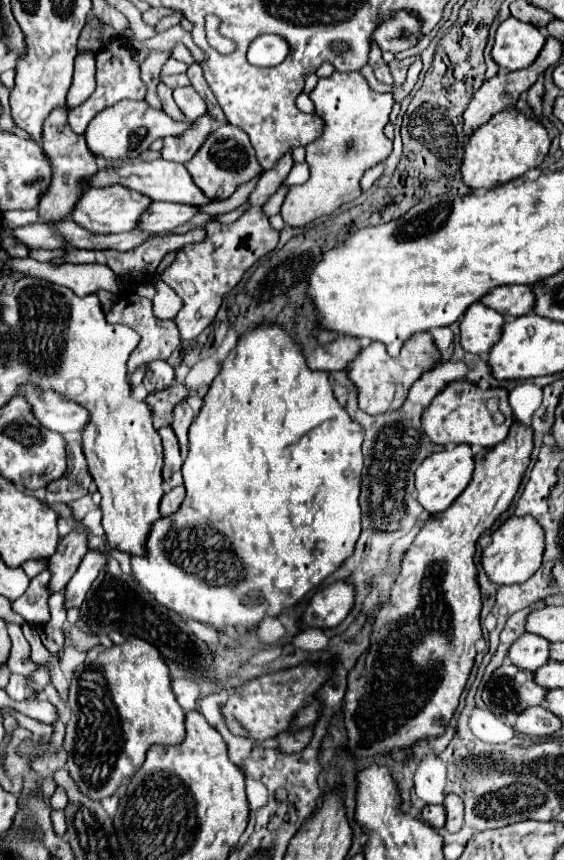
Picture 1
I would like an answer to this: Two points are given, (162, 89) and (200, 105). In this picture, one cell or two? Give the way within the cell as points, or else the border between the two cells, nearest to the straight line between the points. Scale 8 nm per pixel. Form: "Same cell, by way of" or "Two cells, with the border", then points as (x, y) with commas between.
Two cells, with the border (174, 89), (174, 100), (176, 101), (176, 104), (178, 104), (178, 108), (180, 108), (180, 110), (184, 113), (184, 116), (186, 116), (187, 124)

